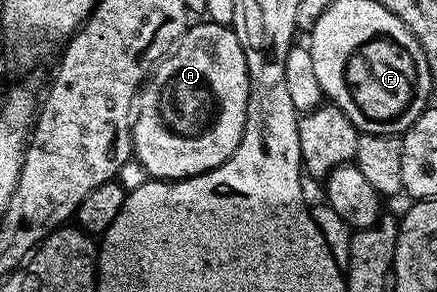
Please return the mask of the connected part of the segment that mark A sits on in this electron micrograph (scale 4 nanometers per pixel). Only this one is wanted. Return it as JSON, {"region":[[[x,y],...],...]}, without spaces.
{"region":[[[204,22],[186,27],[181,39],[173,46],[173,50],[168,52],[162,60],[153,65],[153,71],[149,73],[144,84],[141,85],[140,92],[137,93],[135,101],[135,111],[131,116],[131,135],[133,137],[133,156],[144,166],[150,177],[159,180],[185,180],[189,176],[198,176],[204,172],[210,172],[212,168],[217,168],[239,146],[243,138],[245,129],[245,119],[247,118],[247,94],[249,93],[249,75],[247,74],[247,58],[243,58],[243,46],[239,46],[239,38],[233,33],[232,27],[223,24]]]}

